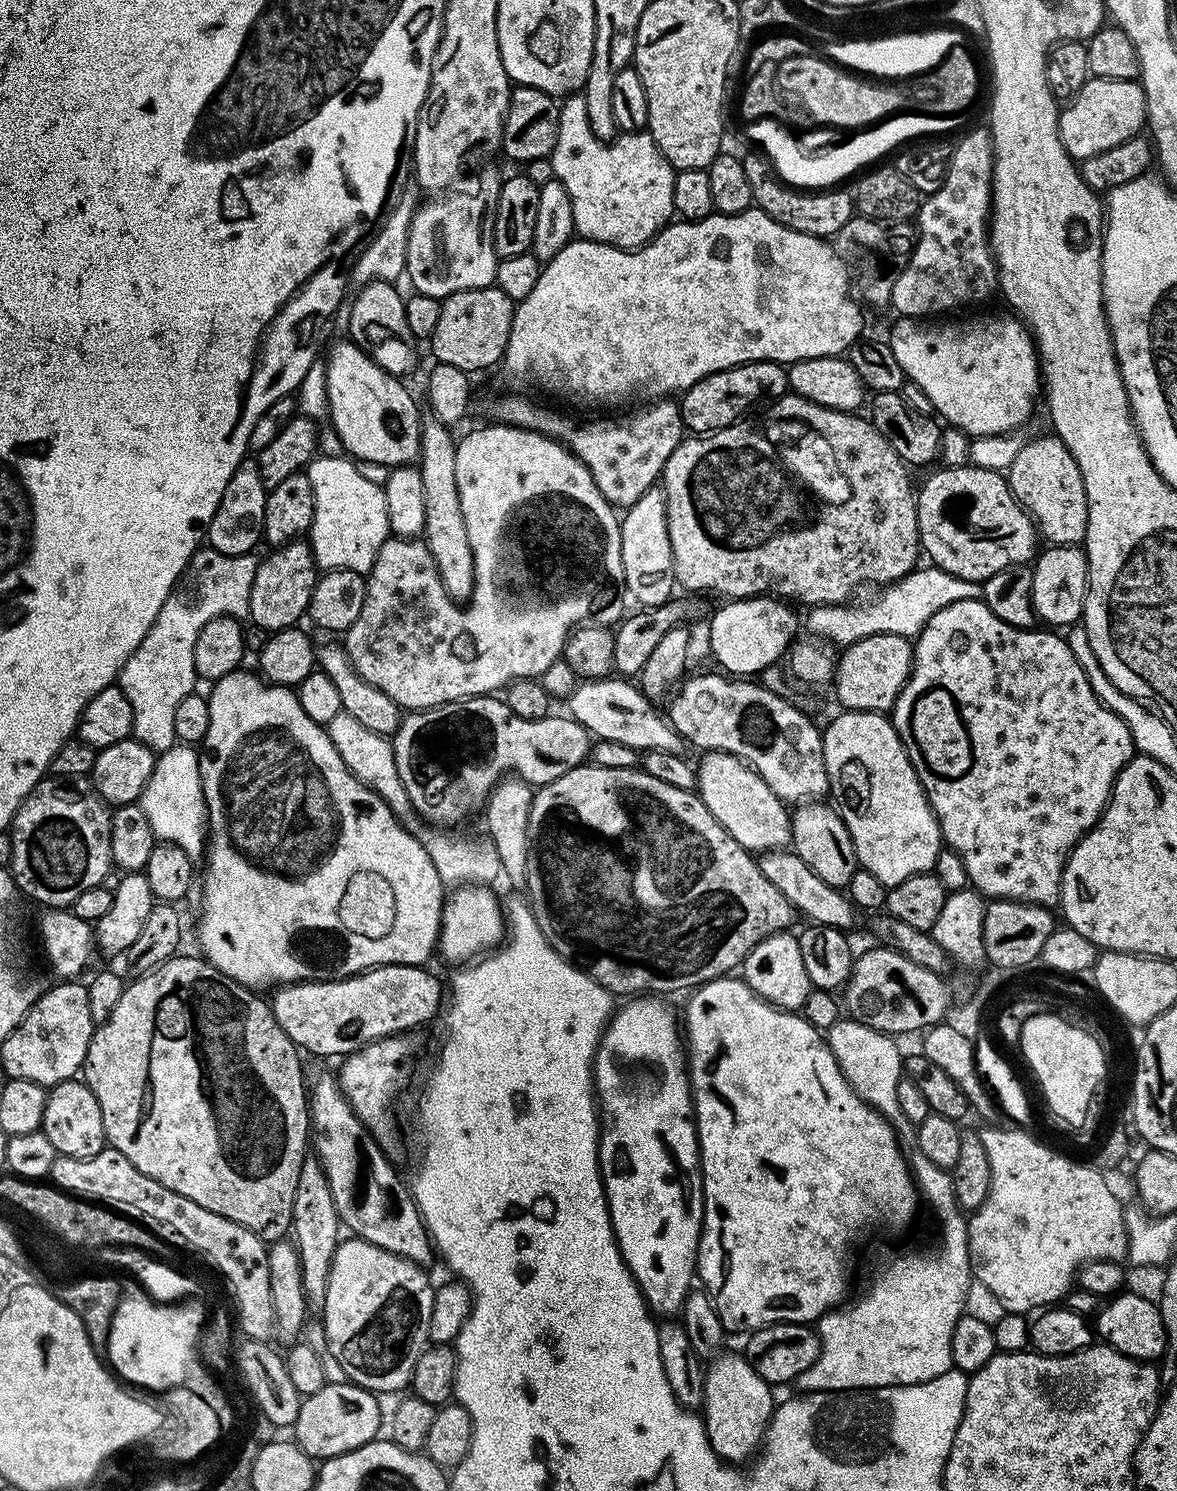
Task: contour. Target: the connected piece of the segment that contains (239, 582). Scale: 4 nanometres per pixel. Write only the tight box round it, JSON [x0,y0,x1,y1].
[118,546,259,754]

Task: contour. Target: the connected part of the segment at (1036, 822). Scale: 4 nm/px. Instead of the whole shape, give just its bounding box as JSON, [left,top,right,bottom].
[890,599,1134,910]

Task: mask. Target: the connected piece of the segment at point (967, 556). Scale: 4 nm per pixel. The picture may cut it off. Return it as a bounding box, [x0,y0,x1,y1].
[915,466,1038,582]

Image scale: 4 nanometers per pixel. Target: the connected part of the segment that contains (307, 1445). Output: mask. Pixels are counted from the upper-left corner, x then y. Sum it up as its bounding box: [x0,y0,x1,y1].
[294,1382,381,1458]

